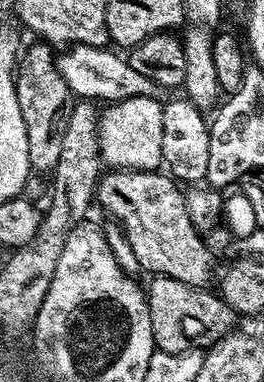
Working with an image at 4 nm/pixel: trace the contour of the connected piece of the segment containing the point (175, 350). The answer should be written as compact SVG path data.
M161 275L153 278L154 283L147 290L149 303L149 319L152 320L155 348L166 354L182 354L193 351L202 351L218 342L230 332L238 321L234 309L224 303L222 297L215 292L208 292L207 288L180 283L179 280Z

